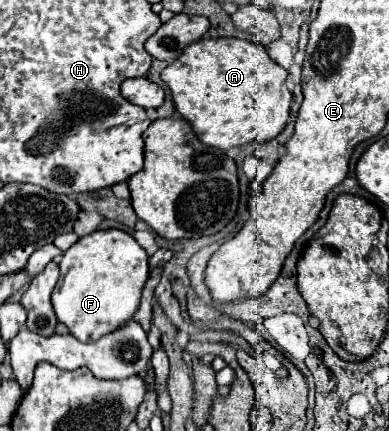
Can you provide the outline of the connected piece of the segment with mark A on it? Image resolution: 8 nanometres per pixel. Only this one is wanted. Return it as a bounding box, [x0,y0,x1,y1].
[162,38,292,150]

